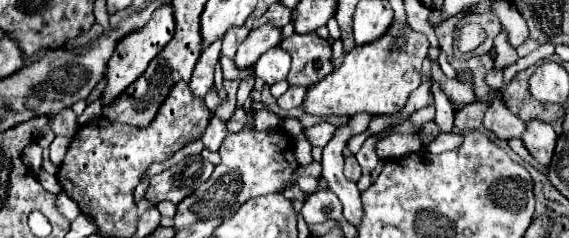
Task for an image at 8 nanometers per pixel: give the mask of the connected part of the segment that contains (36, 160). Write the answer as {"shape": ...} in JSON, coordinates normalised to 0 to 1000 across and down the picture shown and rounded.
{"shape":[[[65,597],[51,605],[51,622],[44,622],[44,639],[40,639],[40,672],[47,697],[72,697],[76,689],[76,622]]]}

